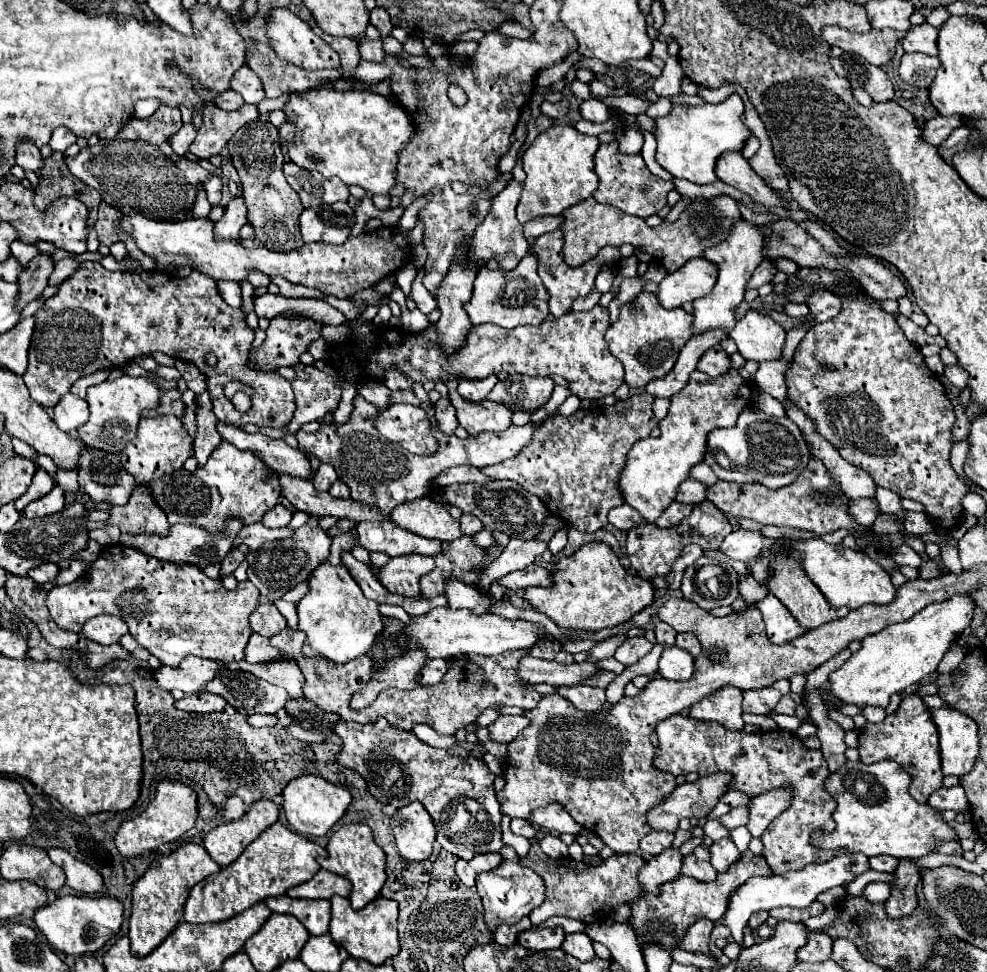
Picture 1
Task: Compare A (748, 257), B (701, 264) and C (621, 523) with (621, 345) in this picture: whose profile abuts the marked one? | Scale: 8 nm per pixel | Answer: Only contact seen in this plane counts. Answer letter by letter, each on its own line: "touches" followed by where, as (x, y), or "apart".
A: touches (692, 324)
B: touches (662, 305)
C: apart

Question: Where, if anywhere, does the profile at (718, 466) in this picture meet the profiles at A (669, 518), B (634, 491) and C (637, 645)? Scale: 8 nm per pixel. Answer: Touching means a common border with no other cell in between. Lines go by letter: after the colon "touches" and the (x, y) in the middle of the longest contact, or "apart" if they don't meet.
A: apart
B: touches (722, 427)
C: apart

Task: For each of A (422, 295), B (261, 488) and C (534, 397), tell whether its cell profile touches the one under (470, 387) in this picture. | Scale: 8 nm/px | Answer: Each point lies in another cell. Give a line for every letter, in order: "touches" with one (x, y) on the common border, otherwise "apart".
A: apart
B: apart
C: touches (492, 389)

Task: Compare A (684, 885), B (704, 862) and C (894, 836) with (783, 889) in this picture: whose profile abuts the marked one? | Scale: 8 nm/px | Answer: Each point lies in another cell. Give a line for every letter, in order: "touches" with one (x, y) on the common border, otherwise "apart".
A: touches (737, 888)
B: apart
C: touches (858, 852)

